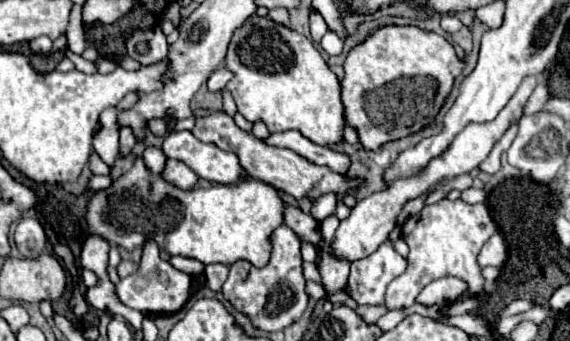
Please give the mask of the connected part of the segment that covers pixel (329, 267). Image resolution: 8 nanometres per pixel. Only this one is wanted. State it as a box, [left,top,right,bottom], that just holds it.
[309,250,349,322]

